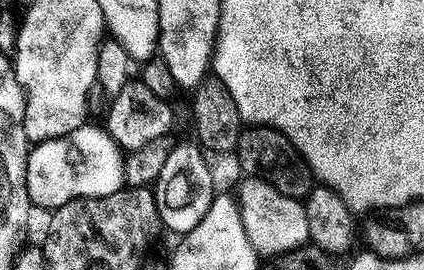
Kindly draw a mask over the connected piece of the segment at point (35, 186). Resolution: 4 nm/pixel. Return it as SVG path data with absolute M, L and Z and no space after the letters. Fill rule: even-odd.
M85 123L69 135L34 144L29 150L25 191L34 208L54 211L79 197L104 198L124 186L125 155L106 128Z

